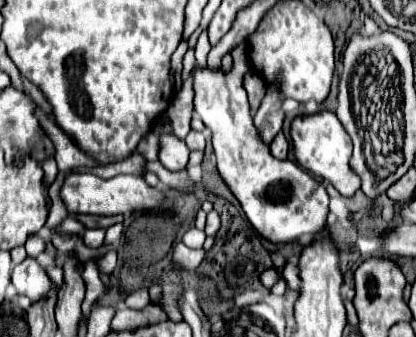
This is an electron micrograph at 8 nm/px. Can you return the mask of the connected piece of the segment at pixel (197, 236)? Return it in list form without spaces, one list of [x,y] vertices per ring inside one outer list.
[[[190,228],[184,234],[184,238],[182,238],[182,242],[188,248],[202,248],[204,246],[204,240],[206,240],[206,234],[204,234],[204,230],[198,230],[198,228]]]

